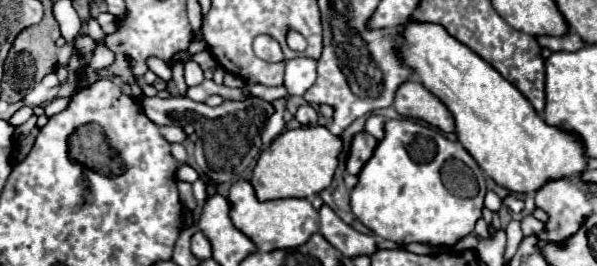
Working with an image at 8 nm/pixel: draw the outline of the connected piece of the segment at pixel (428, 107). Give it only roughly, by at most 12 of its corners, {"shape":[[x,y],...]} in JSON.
{"shape":[[416,80],[396,90],[402,118],[454,132],[448,108]]}

